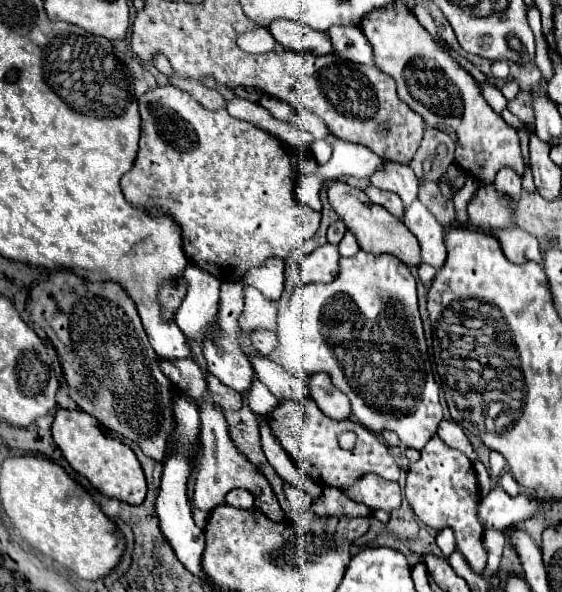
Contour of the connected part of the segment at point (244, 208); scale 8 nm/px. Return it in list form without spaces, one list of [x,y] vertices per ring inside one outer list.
[[[175,86],[149,90],[139,98],[141,136],[135,166],[121,178],[125,198],[135,206],[167,210],[183,230],[187,260],[219,280],[239,280],[251,266],[269,256],[287,258],[303,240],[313,238],[319,214],[297,202],[295,170],[289,148],[251,122],[233,118],[227,110],[205,110],[191,94]]]

